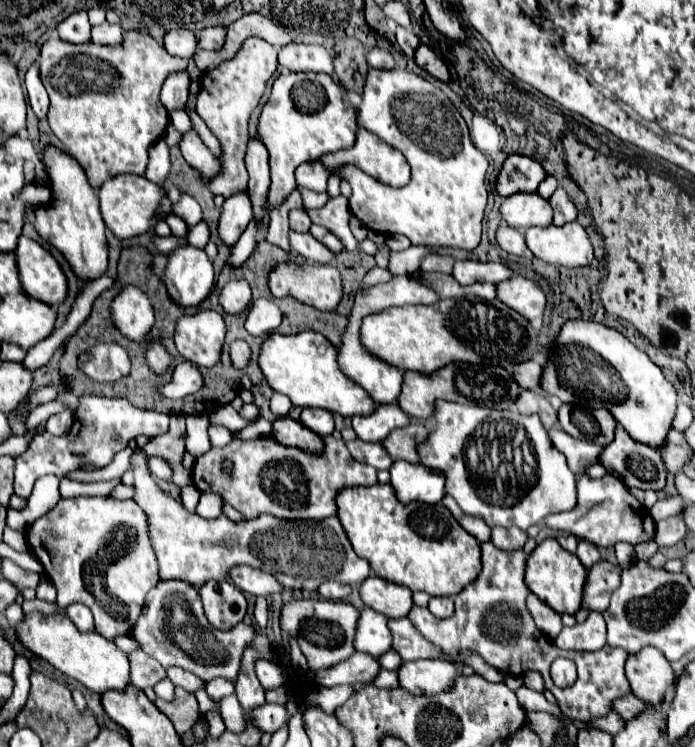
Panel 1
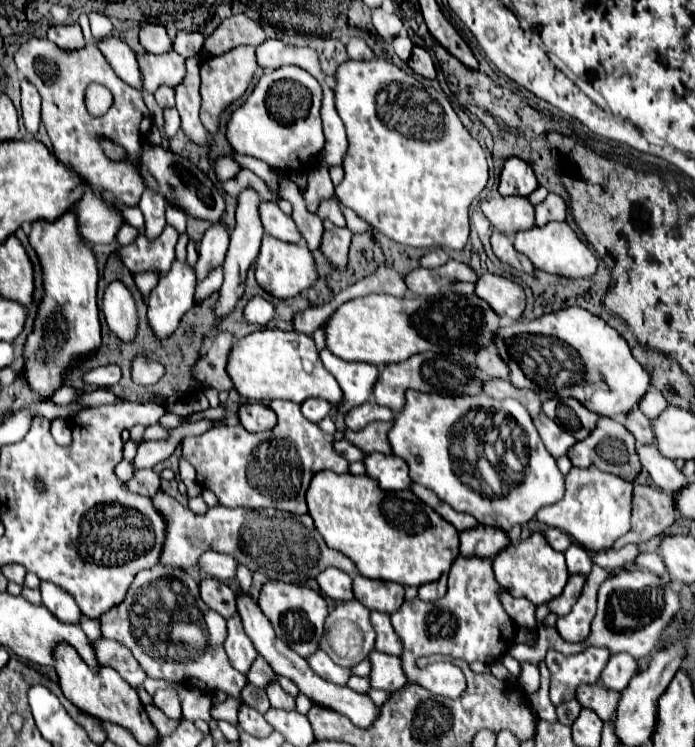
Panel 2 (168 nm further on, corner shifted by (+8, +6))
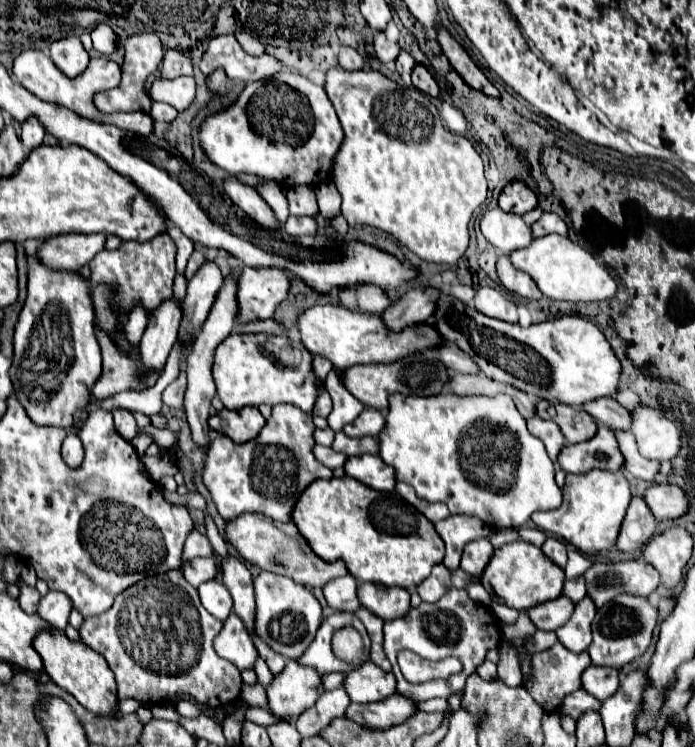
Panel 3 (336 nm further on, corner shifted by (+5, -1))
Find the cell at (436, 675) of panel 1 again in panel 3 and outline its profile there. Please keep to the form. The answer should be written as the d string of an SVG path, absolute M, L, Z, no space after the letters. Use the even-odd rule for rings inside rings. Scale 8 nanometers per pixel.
M365 661L345 677L345 691L353 703L375 703L395 693L395 675L379 669L373 661Z

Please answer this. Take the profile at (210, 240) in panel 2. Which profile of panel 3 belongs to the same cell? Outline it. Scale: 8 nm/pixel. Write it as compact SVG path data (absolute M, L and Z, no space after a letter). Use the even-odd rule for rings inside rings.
M205 261L187 285L187 295L183 299L183 321L179 335L193 337L197 329L205 323L215 295L223 283L223 275L217 263Z

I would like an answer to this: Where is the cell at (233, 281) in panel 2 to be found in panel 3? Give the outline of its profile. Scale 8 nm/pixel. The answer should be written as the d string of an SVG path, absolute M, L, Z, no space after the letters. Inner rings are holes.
M233 269L225 279L223 285L219 289L219 297L215 297L215 305L209 311L207 321L203 323L203 329L199 329L199 333L195 335L193 341L193 349L191 355L187 357L187 393L185 393L185 411L187 411L187 421L191 425L191 435L193 441L201 447L205 447L209 443L207 431L207 419L209 419L209 407L211 407L211 399L215 397L215 383L211 377L211 361L215 355L215 345L221 345L225 341L227 335L231 335L231 329L235 325L237 319L237 311L239 311L239 303L235 299L235 289L239 283L239 269Z

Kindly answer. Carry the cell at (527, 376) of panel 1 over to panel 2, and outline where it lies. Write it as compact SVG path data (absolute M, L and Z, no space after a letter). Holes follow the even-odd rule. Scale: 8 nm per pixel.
M482 348L476 352L476 360L474 360L476 368L492 378L508 378L508 366L502 362L502 358L496 354L494 348Z

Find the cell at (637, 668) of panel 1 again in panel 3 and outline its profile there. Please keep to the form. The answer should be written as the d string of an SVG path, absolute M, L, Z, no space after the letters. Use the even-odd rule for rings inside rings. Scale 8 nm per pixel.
M591 665L583 673L583 689L593 697L605 701L619 689L619 669Z

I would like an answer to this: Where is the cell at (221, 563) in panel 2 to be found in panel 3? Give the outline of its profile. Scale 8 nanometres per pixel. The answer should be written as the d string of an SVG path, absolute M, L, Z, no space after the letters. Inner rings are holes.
M197 557L197 559L189 561L189 563L185 563L185 565L181 567L181 571L183 571L185 579L187 579L193 587L199 587L201 583L215 579L215 575L217 575L217 571L219 571L219 563L217 563L215 557L207 557L207 559Z

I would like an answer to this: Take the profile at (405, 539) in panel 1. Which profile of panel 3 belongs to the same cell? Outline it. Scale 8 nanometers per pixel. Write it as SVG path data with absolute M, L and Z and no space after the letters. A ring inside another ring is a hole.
M353 477L313 481L295 505L293 521L321 559L343 559L357 581L413 589L445 557L443 539L423 513L397 493L377 493Z

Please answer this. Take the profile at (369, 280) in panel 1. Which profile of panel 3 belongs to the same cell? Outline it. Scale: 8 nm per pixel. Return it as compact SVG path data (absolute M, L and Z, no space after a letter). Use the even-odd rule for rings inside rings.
M315 355L313 358L313 371L315 375L325 381L328 373L333 369L333 364L326 358Z

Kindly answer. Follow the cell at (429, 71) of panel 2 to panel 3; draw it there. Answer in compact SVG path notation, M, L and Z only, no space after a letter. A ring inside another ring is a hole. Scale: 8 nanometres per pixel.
M417 63L415 69L413 69L413 73L411 73L411 79L413 79L413 85L415 85L417 89L421 89L423 93L427 93L427 95L431 95L431 97L437 97L437 95L439 95L437 81L433 79L433 75L429 73L429 69L427 69L425 65Z

